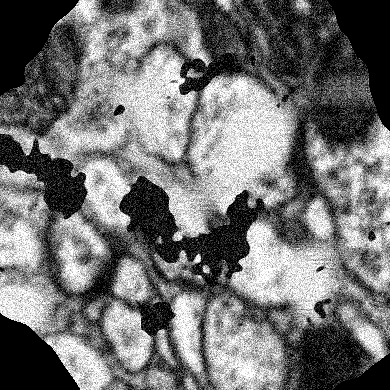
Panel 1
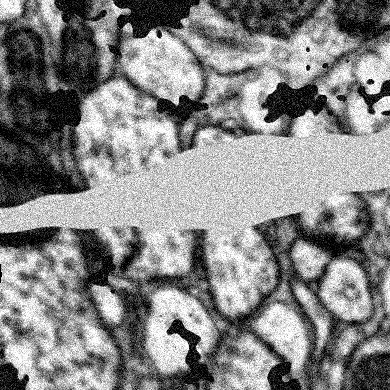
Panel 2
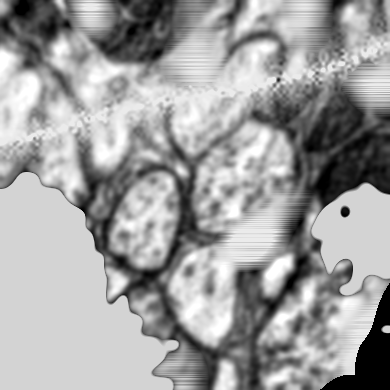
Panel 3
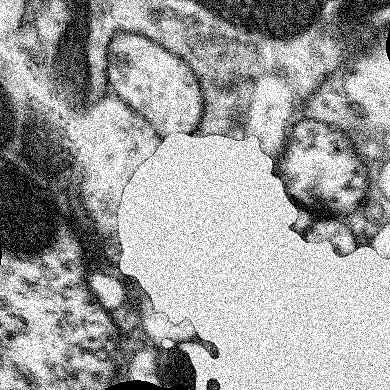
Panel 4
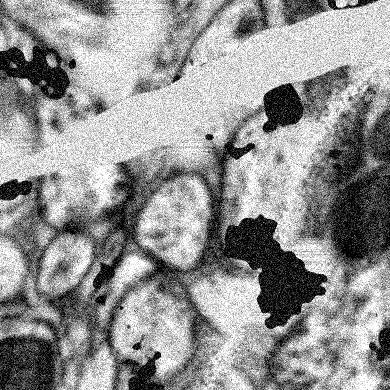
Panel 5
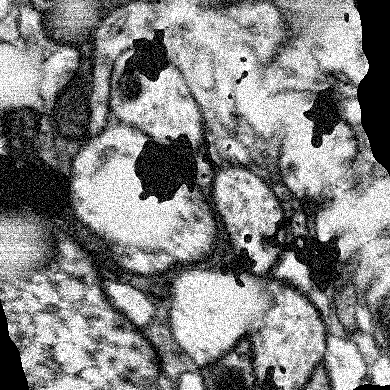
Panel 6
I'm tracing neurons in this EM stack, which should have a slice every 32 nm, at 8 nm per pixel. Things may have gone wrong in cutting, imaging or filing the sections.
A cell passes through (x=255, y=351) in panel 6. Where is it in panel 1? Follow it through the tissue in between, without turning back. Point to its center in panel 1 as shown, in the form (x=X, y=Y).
(x=237, y=359)

